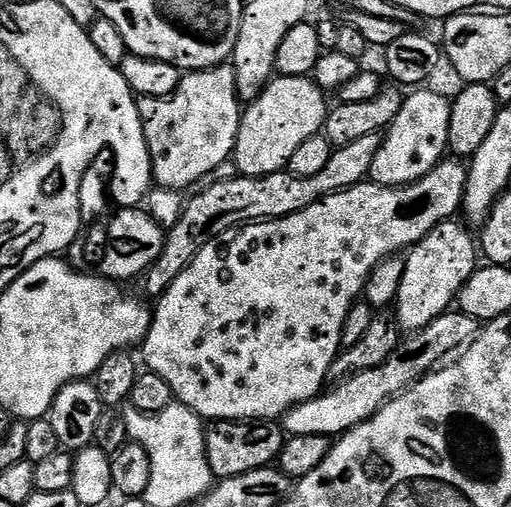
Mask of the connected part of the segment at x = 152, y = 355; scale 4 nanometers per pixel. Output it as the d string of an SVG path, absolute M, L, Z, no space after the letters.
M447 157L444 158L433 170L430 171L425 177L421 177L416 181L416 183L410 183L404 187L380 187L377 183L372 183L370 181L364 181L358 183L357 186L351 187L348 191L339 191L336 195L327 195L321 201L317 201L313 205L309 205L309 209L301 209L297 213L292 215L286 215L284 219L269 219L266 221L260 221L258 223L248 223L236 231L226 231L224 235L219 235L215 239L210 239L210 241L201 248L197 254L195 254L195 259L190 263L187 268L183 270L178 277L173 280L169 285L169 289L164 295L158 296L157 302L159 304L154 304L153 314L151 316L151 328L147 331L147 336L143 338L141 344L141 350L143 350L142 362L145 364L147 362L146 370L152 375L161 377L169 385L172 396L178 402L183 403L189 409L193 409L207 421L279 421L282 420L283 416L287 414L288 411L292 411L295 406L299 403L304 403L310 399L314 399L316 395L320 394L324 390L325 384L328 382L327 374L329 369L333 365L333 361L338 357L341 350L339 342L341 341L341 333L343 332L343 326L345 325L345 317L349 313L349 309L357 300L362 296L363 287L367 284L367 278L369 273L377 266L381 260L388 259L390 255L399 255L400 253L406 252L408 249L415 246L415 244L421 242L426 235L430 233L437 225L454 220L456 216L460 214L463 205L463 194L465 193L465 185L467 184L467 167L464 166L458 158Z

